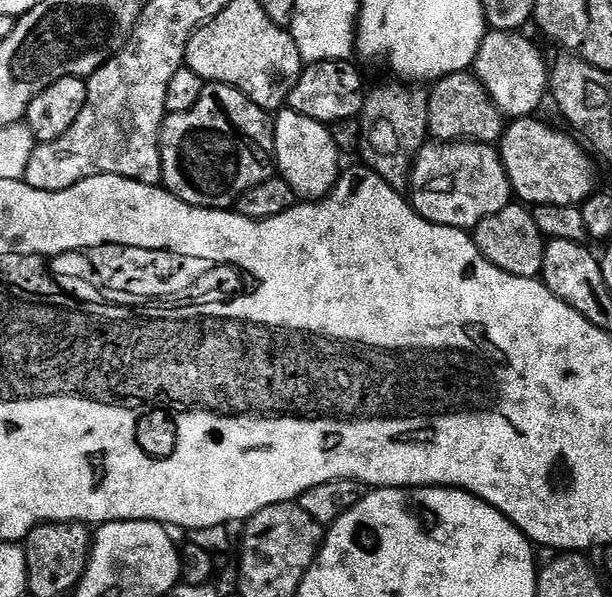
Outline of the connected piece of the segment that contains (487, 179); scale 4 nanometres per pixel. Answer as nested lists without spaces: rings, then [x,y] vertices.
[[[442,140],[424,144],[415,166],[423,173],[447,171],[447,169],[461,169],[461,185],[459,193],[455,195],[457,204],[451,199],[442,204],[438,212],[438,219],[443,224],[449,224],[463,230],[473,229],[485,215],[498,215],[511,203],[510,174],[506,162],[499,159],[490,144],[478,145],[474,140]]]

